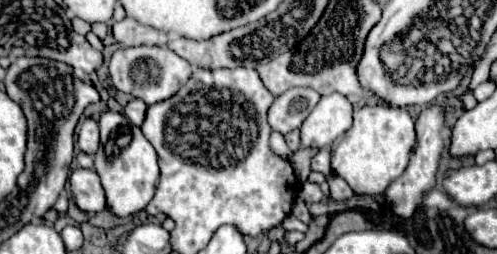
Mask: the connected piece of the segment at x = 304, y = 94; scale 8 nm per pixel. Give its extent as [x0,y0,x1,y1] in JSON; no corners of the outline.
[269,87,321,133]

